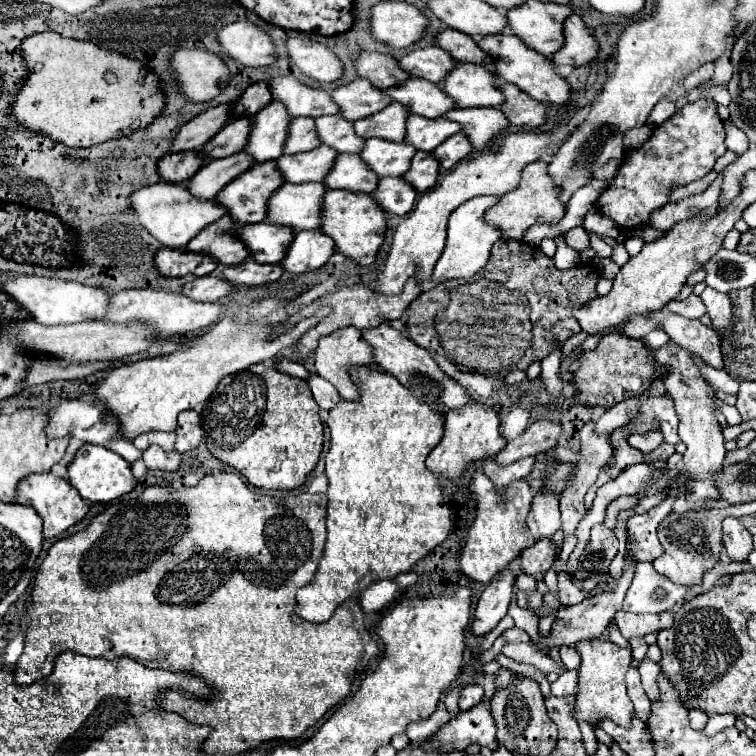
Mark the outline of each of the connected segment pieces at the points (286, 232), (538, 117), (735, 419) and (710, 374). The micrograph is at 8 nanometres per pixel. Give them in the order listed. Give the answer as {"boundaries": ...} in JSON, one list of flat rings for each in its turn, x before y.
{"boundaries":[[[260,222,238,228,236,236,250,250,250,258,260,264,276,264,284,258,288,244,292,242,292,228,280,228,276,224]],[[502,84,500,92,504,94,504,104,500,110,514,126,530,126,538,128,546,122,546,104,532,100,514,84]],[[714,398,714,402,716,402,716,408,726,416,726,420,728,420,728,424,740,424,742,422,742,418,740,418,740,414,738,414,738,410,736,410,736,406,730,406,730,404,724,404,722,400,718,400,718,398]],[[694,355,694,360,699,366,702,377,718,388,717,391,734,394,735,396,738,394,738,382,734,380,725,370,712,368,697,355]]]}

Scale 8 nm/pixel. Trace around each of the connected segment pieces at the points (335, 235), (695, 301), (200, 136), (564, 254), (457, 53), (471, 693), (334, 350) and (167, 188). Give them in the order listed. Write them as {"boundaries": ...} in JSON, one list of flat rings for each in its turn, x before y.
{"boundaries":[[[328,190,322,198,322,224,320,232,330,236,336,244,336,252,344,254,346,258,358,262,358,264,372,264,374,256,384,242,386,232,386,220,384,212,380,212,378,204,374,204,370,194,354,194,354,192,340,192,340,190]],[[690,294,686,300,670,300,668,310,674,314,682,314,686,318,700,318,706,314,704,302,696,294]],[[230,104,208,108,200,116,194,116,188,124,176,132,172,138,172,148,170,152,188,152,188,150,202,150,202,146,220,130,228,124,228,114,230,114]],[[562,236,556,238,556,244,558,244,558,250,556,250,556,256,554,256,556,268,558,268,558,270,572,270,572,268,576,268,576,266,580,264,578,252,572,250,572,248,568,248,568,246,564,244,564,238,562,238]],[[442,30,440,34,434,36,434,44,440,46,442,50,446,50,456,62,470,62,470,64,486,64,486,54,478,48,478,44,458,32,458,30]],[[468,684,460,690,458,706,460,706,460,710,470,710,472,706,480,704,482,698,484,698,484,688,480,684]],[[340,328,328,336,322,336,314,352,316,372,328,380,344,400,358,400,358,388,350,382,350,364,374,364,372,348,364,342,360,330]],[[158,182,132,192,130,210,138,218,138,222,166,248,184,248,188,240,196,236,196,232,226,214,226,210,220,208,214,200,196,200,182,184,170,182]]]}

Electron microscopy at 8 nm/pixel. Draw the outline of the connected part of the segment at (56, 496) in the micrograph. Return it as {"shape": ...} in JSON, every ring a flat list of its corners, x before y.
{"shape":[[50,472,30,474,24,480,20,480,20,484,16,488,16,500,14,502,32,506,42,516,42,520,44,520,44,538,54,538,54,536,62,534,64,530,68,530,70,526,80,522,88,512,88,502,84,498,80,498,76,488,72,488,64,478,58,478]]}

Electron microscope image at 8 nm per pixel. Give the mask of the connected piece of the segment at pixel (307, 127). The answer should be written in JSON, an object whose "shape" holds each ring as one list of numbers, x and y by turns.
{"shape":[[292,118,288,126,288,138,284,144,284,154,308,152,316,146,320,146,320,140,316,136,314,118]]}

